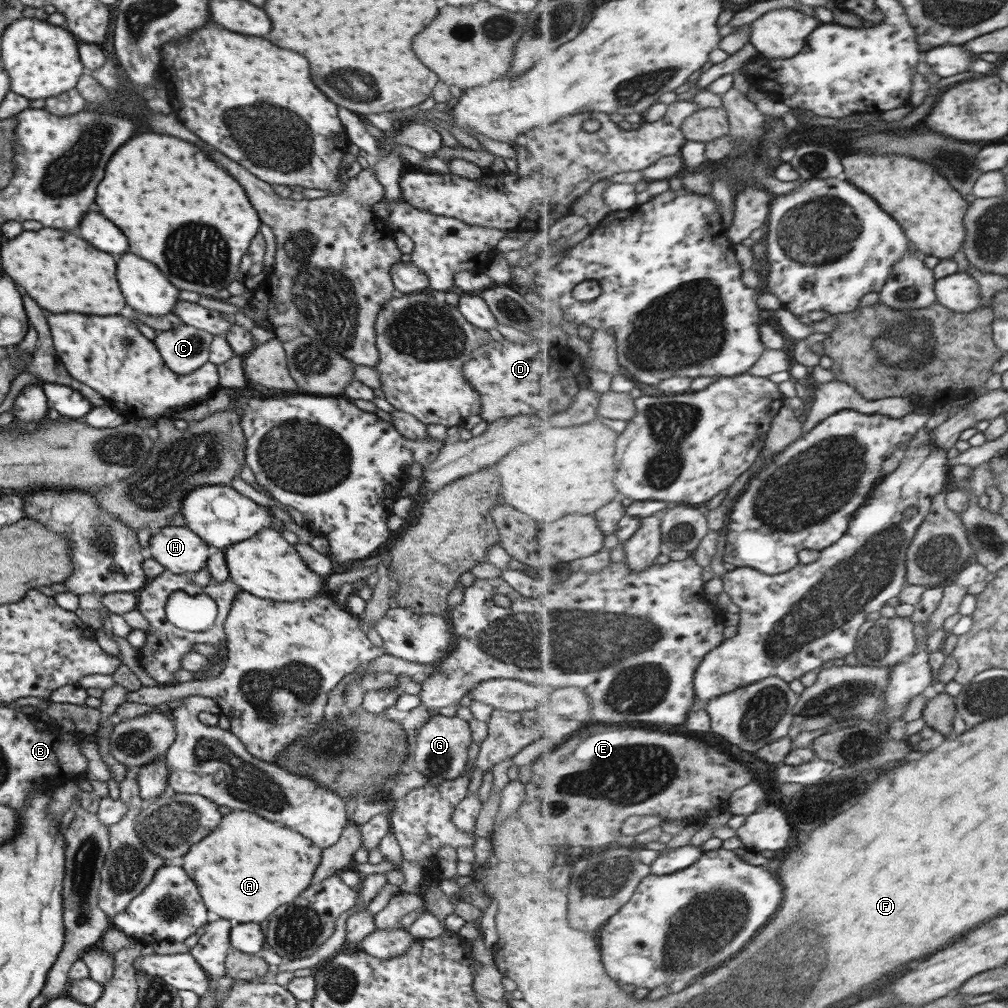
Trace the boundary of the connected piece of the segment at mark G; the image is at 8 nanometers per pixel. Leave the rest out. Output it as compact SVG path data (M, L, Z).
M439 713L429 715L413 739L415 745L412 746L412 767L429 780L425 785L435 786L444 780L457 778L465 772L468 749L472 743L467 721L456 716L445 717Z

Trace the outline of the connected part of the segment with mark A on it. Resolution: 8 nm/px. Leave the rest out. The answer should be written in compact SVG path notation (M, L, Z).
M231 810L228 813L222 814L217 826L209 832L208 835L205 835L201 840L198 840L195 844L192 844L189 847L189 850L182 856L183 864L181 864L181 868L183 872L197 884L197 890L199 890L199 894L201 894L201 898L203 898L203 902L205 902L205 906L207 906L207 910L211 910L211 912L215 912L217 916L224 918L232 922L232 924L236 923L260 923L263 924L265 920L270 916L270 914L277 908L281 906L281 904L287 904L287 902L291 902L291 900L295 900L297 896L299 896L299 892L303 892L307 886L309 886L309 880L311 880L311 876L313 876L313 872L315 872L315 868L317 868L317 864L320 863L320 858L322 857L322 848L315 846L311 840L307 840L307 838L303 838L299 832L295 832L295 830L291 830L291 828L285 826L277 826L275 822L269 822L269 820L263 820L263 818L259 818L258 814L242 811L242 810Z

